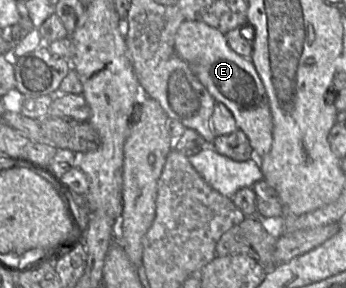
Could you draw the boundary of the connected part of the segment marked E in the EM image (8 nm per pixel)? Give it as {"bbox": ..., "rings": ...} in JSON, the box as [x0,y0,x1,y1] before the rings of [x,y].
{"bbox":[175,20,273,159],"rings":[[[185,20],[181,23],[175,37],[175,49],[179,56],[190,64],[216,102],[223,103],[231,111],[238,128],[249,138],[254,157],[261,159],[265,156],[270,151],[273,142],[273,119],[266,90],[251,59],[236,53],[229,46],[226,34],[199,20]]]}

